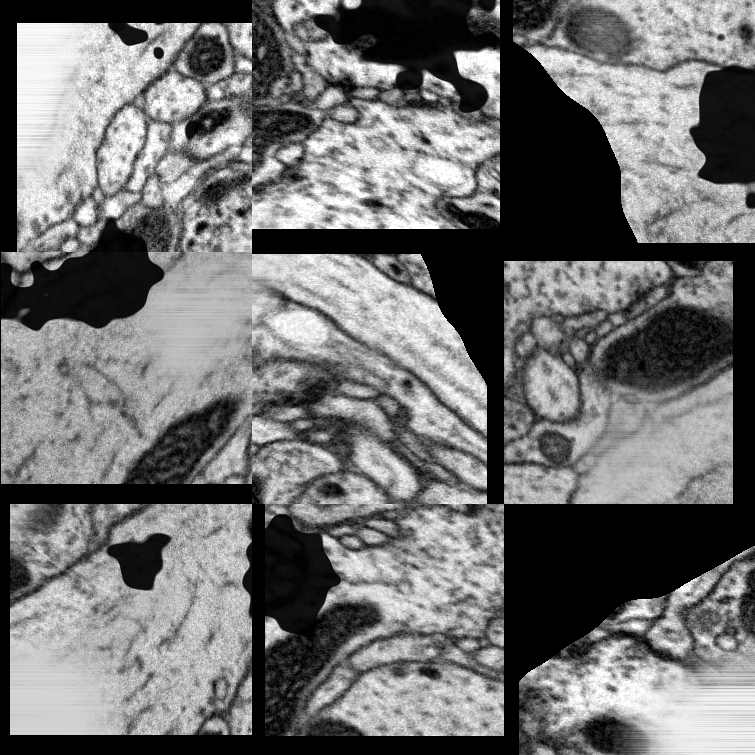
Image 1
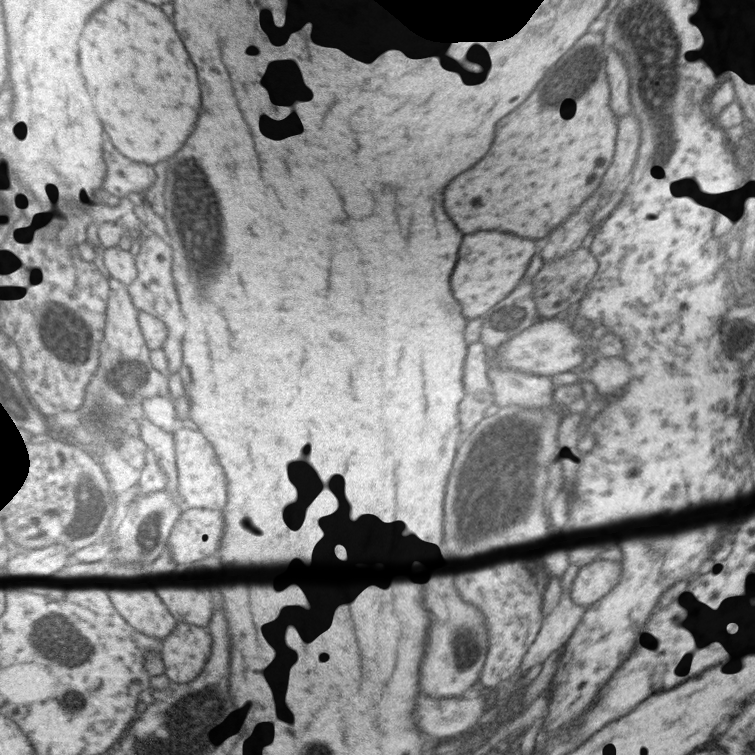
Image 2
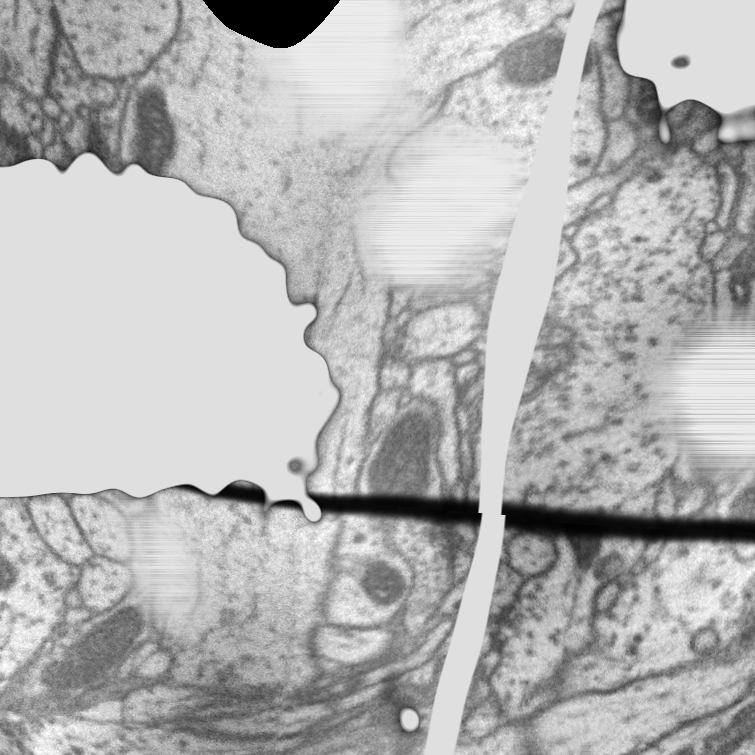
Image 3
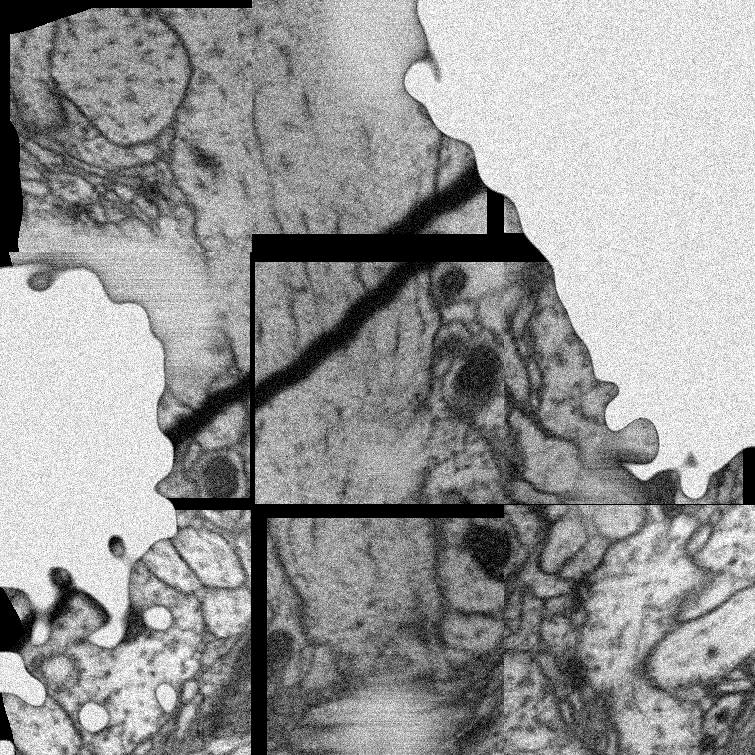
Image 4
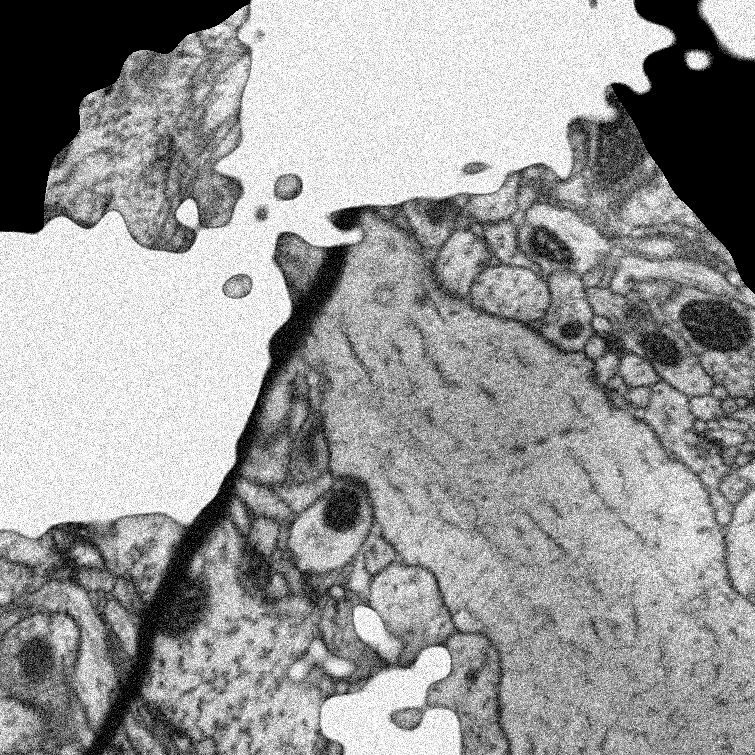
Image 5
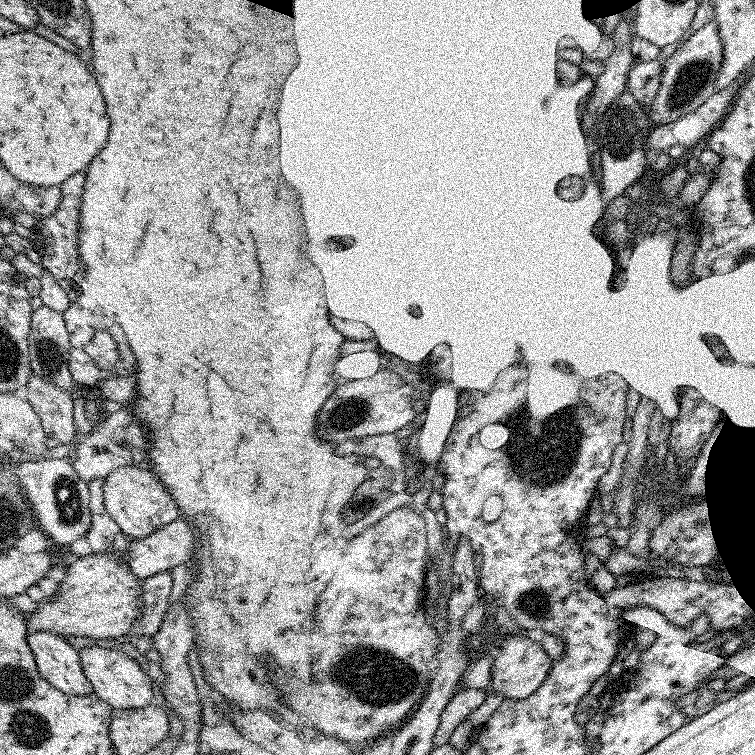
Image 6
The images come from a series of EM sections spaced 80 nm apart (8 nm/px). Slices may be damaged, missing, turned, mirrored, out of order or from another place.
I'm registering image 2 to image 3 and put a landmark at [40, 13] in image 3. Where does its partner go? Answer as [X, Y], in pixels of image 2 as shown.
[77, 101]

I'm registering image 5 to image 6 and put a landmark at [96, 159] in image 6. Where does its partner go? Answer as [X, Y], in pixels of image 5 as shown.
[720, 551]

